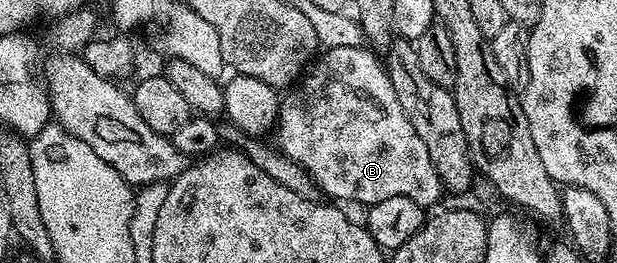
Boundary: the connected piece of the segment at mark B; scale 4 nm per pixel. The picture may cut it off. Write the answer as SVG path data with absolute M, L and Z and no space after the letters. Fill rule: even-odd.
M364 46L331 47L322 50L308 64L308 73L302 74L289 92L294 91L286 99L284 96L280 100L279 151L290 161L298 163L317 187L330 195L326 195L330 200L346 199L349 203L372 205L387 201L387 197L411 197L411 201L420 207L436 208L443 194L439 173L428 157L426 145L423 145L396 100L386 64L380 60L378 62L372 54L376 55Z

